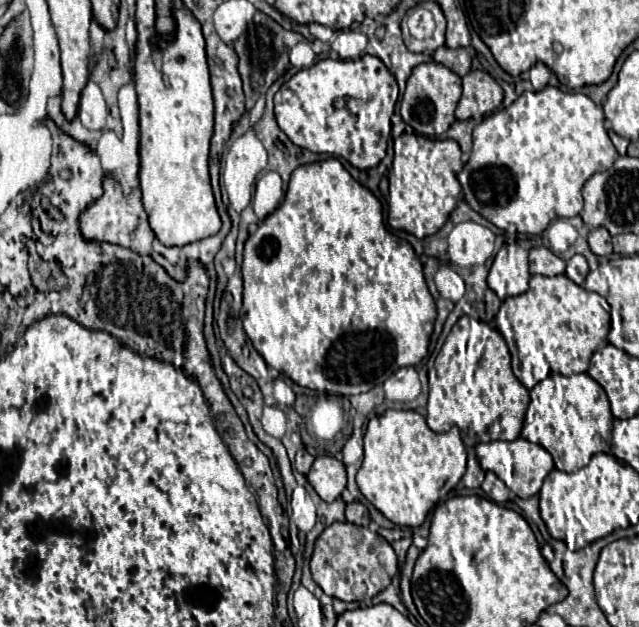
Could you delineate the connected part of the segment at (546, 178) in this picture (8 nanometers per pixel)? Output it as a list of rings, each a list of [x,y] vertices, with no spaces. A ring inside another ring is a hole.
[[[546,86],[544,90],[538,90],[538,92],[524,92],[520,94],[518,100],[514,100],[508,108],[502,108],[494,114],[490,114],[482,124],[478,124],[474,128],[474,146],[472,146],[472,154],[470,154],[470,160],[468,164],[464,166],[464,170],[458,174],[458,180],[462,184],[462,192],[464,192],[464,200],[472,206],[472,210],[476,210],[478,214],[482,214],[488,222],[492,222],[496,228],[500,230],[506,230],[506,232],[520,232],[520,234],[542,234],[548,224],[556,218],[572,218],[572,216],[578,216],[580,210],[582,210],[582,186],[584,182],[594,174],[594,172],[604,172],[608,170],[614,160],[616,160],[616,148],[612,146],[610,138],[608,138],[608,132],[604,128],[604,112],[602,112],[602,106],[594,104],[588,96],[584,94],[568,94],[568,92],[562,92],[560,88],[554,88],[554,86]]]

